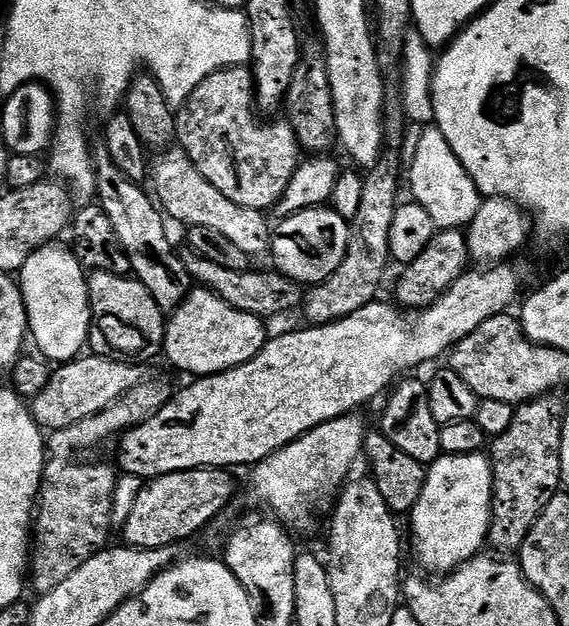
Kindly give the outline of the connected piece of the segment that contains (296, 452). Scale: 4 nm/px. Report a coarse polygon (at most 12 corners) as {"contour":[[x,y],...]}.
{"contour":[[358,414],[316,426],[253,465],[255,494],[304,527],[363,455]]}

